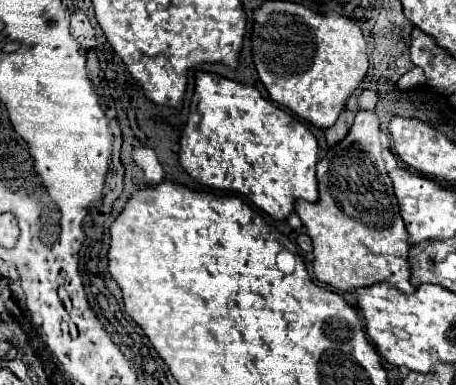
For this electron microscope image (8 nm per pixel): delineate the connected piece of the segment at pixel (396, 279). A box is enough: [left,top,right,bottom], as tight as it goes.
[294,110,416,294]

